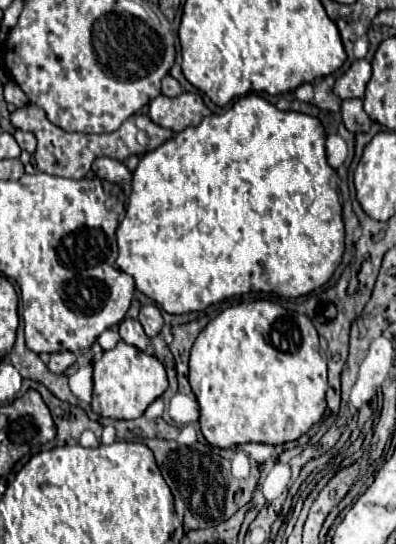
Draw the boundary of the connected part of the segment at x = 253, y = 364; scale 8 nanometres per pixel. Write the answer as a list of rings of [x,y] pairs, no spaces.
[[[271,300],[239,303],[223,310],[197,336],[189,356],[189,383],[199,402],[200,430],[211,446],[231,448],[247,442],[285,444],[301,438],[325,412],[327,358],[307,316]]]

